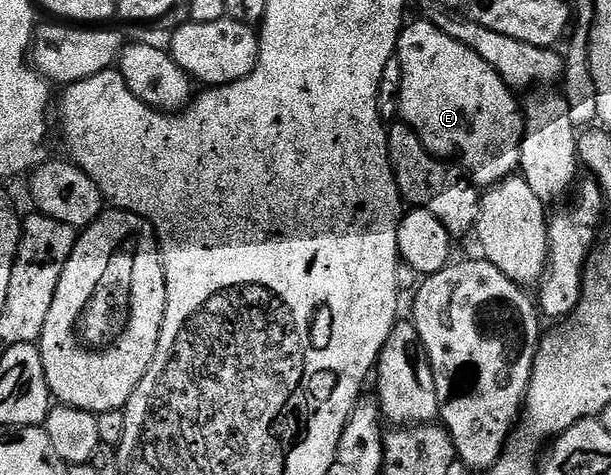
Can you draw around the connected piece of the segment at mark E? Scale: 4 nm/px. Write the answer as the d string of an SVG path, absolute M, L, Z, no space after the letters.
M427 19L427 21L415 21L412 25L411 22L404 24L403 31L399 34L397 60L401 67L398 116L401 118L402 124L407 125L416 133L421 139L421 143L431 154L438 157L441 161L454 162L466 174L471 184L476 187L496 185L497 182L505 180L518 170L519 160L521 159L521 143L523 142L523 123L525 120L524 114L521 112L520 102L519 105L515 102L516 94L503 82L501 75L497 75L497 71L493 71L493 67L489 67L489 63L485 63L485 59L481 59L481 55L477 55L477 51L465 47L465 43L457 43L457 39L445 35L445 31L438 29L434 20Z

